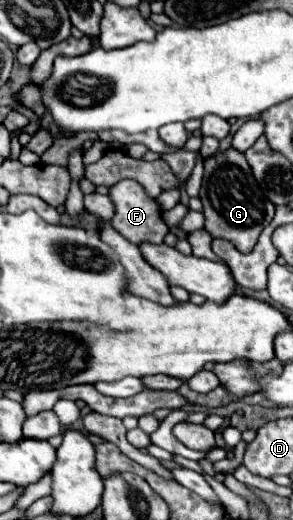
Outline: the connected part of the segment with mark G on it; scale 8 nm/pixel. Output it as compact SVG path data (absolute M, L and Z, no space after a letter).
M228 148L226 152L218 152L204 160L204 178L200 200L204 204L204 230L212 238L230 240L240 252L250 252L264 230L264 226L274 218L274 206L258 188L250 164L242 152L236 148Z

